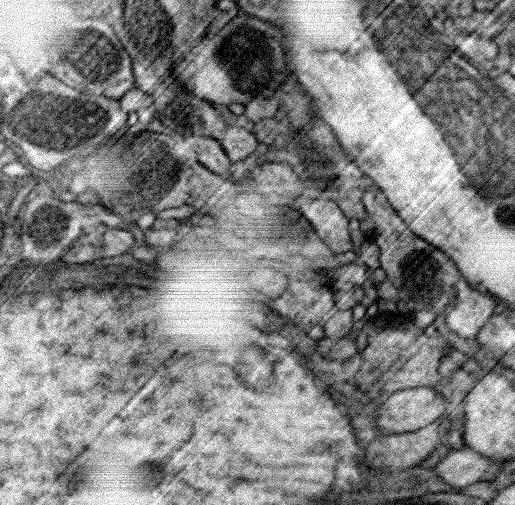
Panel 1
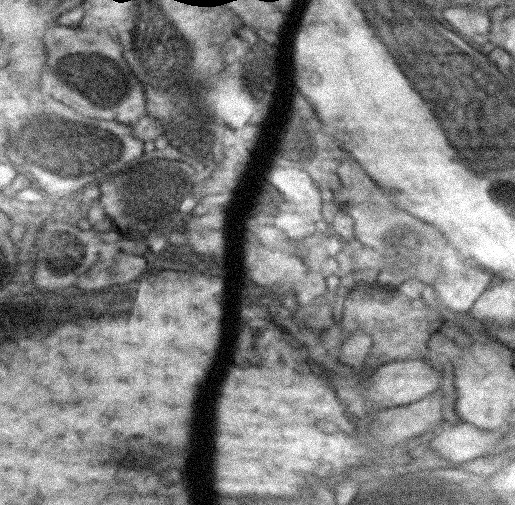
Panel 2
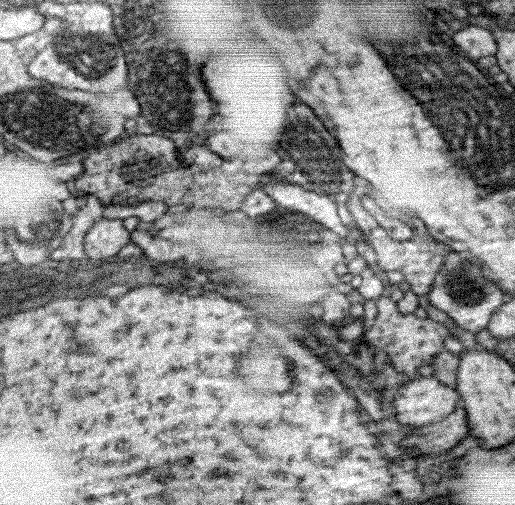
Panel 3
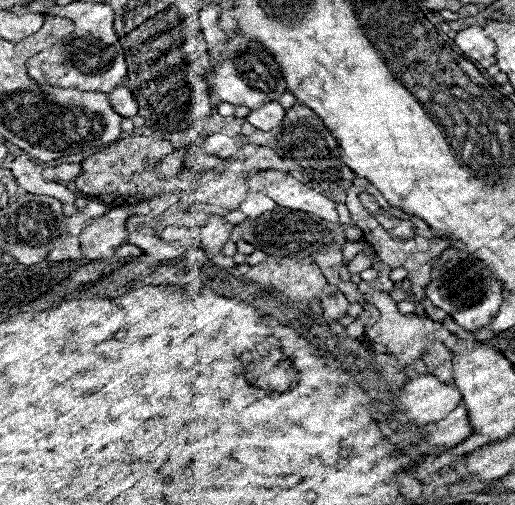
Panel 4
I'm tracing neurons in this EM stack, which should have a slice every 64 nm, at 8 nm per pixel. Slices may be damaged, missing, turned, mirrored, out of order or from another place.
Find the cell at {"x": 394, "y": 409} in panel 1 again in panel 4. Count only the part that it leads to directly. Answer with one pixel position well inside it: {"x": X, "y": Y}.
{"x": 426, "y": 399}

